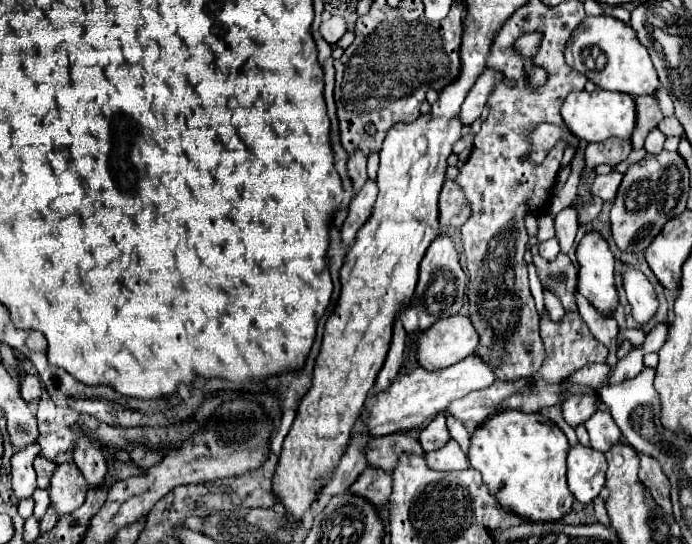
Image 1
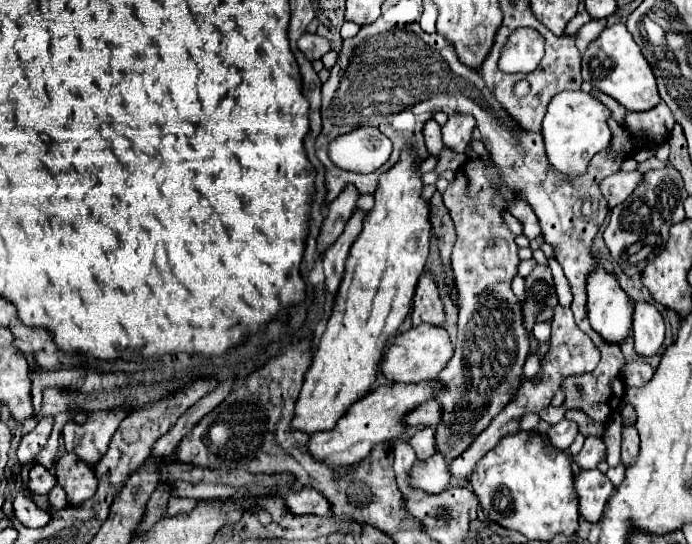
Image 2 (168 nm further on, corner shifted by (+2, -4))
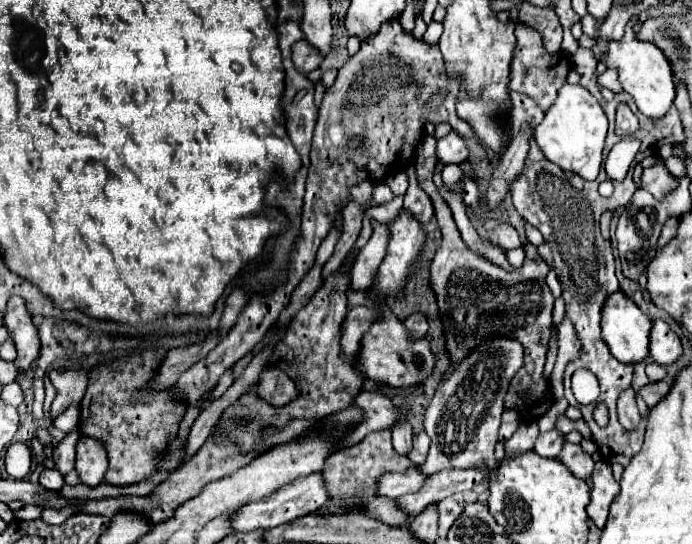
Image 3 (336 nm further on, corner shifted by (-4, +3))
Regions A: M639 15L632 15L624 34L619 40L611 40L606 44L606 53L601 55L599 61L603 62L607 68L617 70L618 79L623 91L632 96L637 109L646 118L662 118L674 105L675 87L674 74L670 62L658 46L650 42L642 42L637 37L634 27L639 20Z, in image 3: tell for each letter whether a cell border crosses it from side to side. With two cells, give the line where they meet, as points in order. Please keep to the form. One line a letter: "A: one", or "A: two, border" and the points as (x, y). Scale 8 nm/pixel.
A: one

